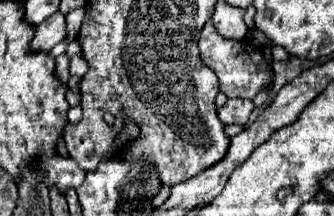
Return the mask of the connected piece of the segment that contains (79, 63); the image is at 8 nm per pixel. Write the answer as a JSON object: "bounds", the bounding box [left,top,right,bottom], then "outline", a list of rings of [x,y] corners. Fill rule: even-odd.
{"bounds":[70,54,88,76],"outline":[[[82,54],[72,56],[70,72],[72,72],[72,74],[78,74],[78,76],[84,76],[84,74],[86,74],[86,70],[88,70],[88,62],[86,62],[86,58],[84,58]]]}

